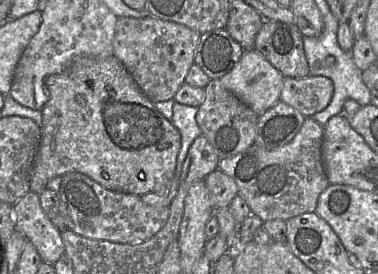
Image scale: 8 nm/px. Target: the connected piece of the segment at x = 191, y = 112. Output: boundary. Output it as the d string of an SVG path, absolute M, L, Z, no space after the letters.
M174 103L172 123L181 133L181 148L177 157L175 178L180 180L183 163L194 140L202 135L202 130L197 123L199 107Z

